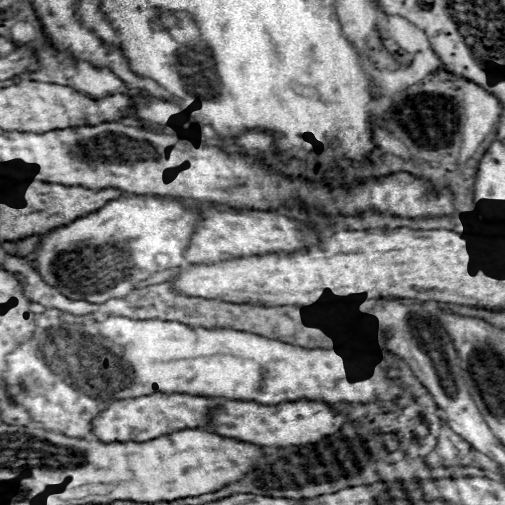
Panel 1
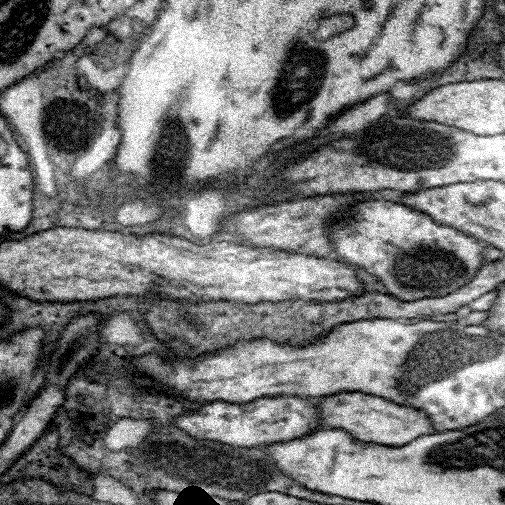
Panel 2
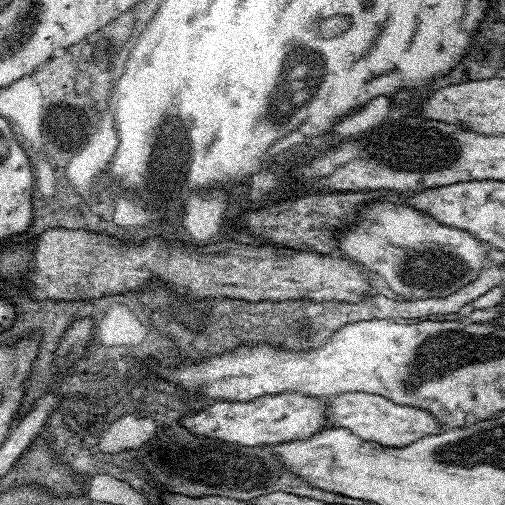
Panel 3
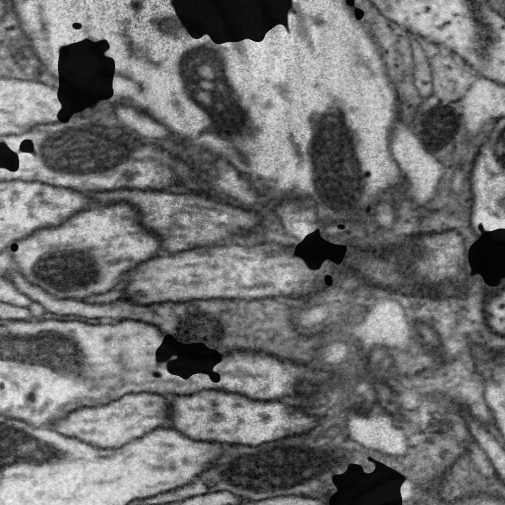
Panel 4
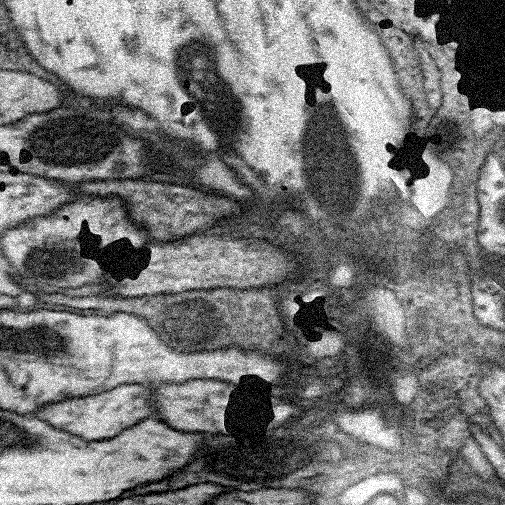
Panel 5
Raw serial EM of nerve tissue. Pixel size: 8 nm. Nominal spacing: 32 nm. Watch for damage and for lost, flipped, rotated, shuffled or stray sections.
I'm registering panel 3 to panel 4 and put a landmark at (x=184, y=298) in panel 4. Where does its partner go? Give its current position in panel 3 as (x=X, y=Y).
(x=320, y=298)

